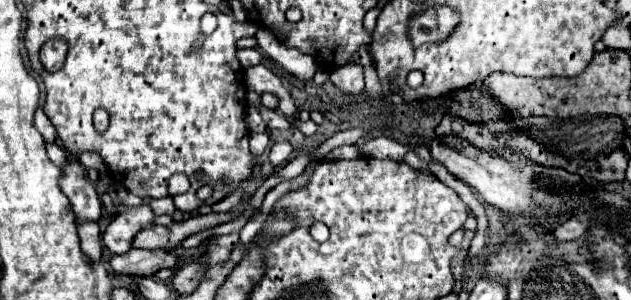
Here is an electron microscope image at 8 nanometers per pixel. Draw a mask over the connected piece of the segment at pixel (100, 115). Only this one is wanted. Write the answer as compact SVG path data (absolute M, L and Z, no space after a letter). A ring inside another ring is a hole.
M97 109L93 114L93 123L97 132L104 132L110 122L110 117L108 113L103 109Z

